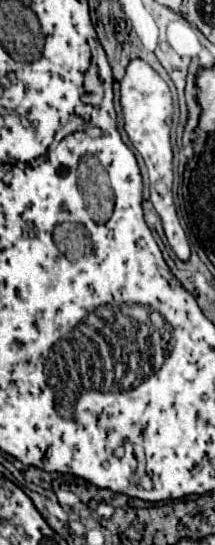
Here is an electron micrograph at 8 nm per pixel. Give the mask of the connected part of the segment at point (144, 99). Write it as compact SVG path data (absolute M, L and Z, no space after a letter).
M132 59L126 67L126 75L120 83L122 89L122 111L124 111L124 129L132 141L132 145L144 157L150 175L150 201L158 215L162 217L164 233L174 249L174 253L186 261L190 257L190 247L186 241L186 233L180 227L174 199L172 199L172 145L170 145L170 129L172 129L172 95L166 81L142 59Z

